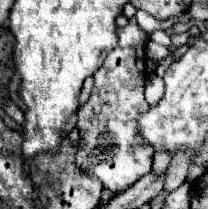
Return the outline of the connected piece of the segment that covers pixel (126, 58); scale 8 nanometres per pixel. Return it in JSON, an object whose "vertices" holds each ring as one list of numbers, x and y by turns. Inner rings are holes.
{"vertices":[[135,17,129,19,127,27,117,29,119,45,105,57,103,65,95,71,93,91,89,101,79,107,77,115,77,129,81,131,81,147,77,153,77,163,89,175,101,179,103,187,121,193,139,181,143,175,151,171,153,163,153,147,141,137,137,117,149,109,143,89,147,81,147,67,145,67,145,45,147,35,137,25],[139,47,139,55,137,55]]}

